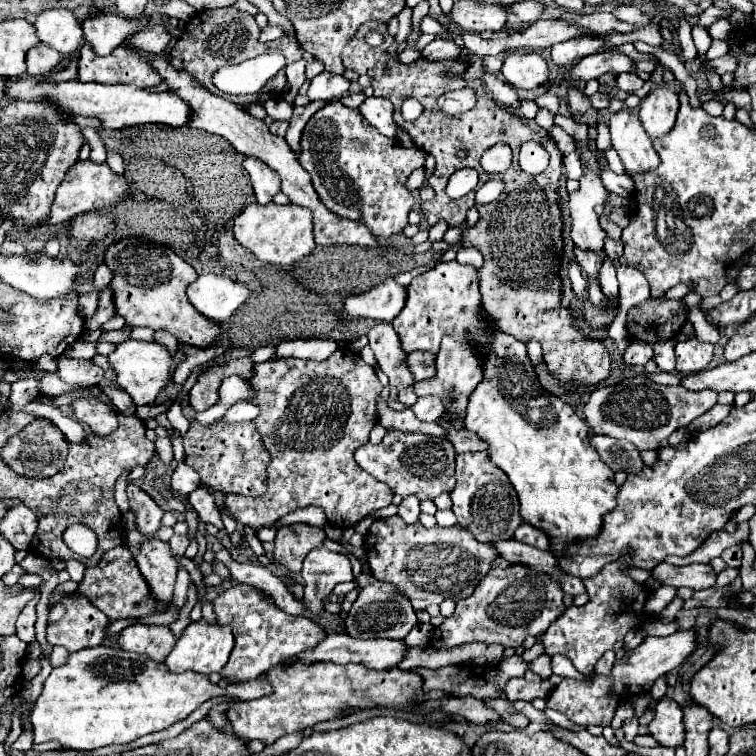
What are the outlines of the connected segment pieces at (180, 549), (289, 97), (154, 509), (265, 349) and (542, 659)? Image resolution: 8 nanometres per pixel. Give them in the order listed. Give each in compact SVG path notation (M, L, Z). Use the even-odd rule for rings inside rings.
M172 536L170 540L170 548L172 548L172 554L184 554L184 550L188 548L190 544L190 538L188 536Z
M298 60L294 64L286 66L286 90L284 90L284 100L294 106L294 100L298 96L298 88L304 84L306 76L304 76L304 66L306 60Z
M128 484L128 500L138 518L138 530L142 534L154 534L160 528L160 520L164 514L162 508L156 506L156 502L134 484Z
M262 346L262 348L256 348L254 352L252 352L252 360L254 362L264 362L264 360L272 360L274 358L274 350L276 350L276 346Z
M542 654L533 662L528 663L528 668L534 673L540 674L542 679L547 679L552 675L550 657L546 654Z

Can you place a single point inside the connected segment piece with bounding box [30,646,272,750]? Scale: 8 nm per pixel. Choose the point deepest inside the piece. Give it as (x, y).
(103, 696)

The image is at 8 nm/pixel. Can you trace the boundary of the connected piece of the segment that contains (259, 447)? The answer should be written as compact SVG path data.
M216 420L208 426L190 422L190 428L183 437L184 462L194 468L200 476L200 482L214 492L222 494L242 494L242 496L262 496L266 492L266 466L272 456L262 444L262 436L258 434L254 422L226 424Z

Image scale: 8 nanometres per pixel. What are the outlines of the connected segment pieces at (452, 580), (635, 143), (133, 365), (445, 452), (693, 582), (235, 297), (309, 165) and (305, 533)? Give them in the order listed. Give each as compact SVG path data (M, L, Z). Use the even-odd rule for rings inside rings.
M400 516L376 520L364 542L368 566L374 578L384 582L394 582L402 594L406 594L414 610L424 610L428 604L440 604L446 598L454 602L468 598L484 578L496 558L498 550L492 544L478 542L468 530L458 524L450 528L424 528L420 522L406 524Z
M622 108L616 114L612 114L610 116L610 134L612 134L612 146L618 150L620 160L622 160L622 164L628 172L646 172L646 170L658 168L658 154L652 148L652 140L644 132L644 128L640 124L640 118L634 110Z
M128 340L116 346L116 350L108 356L108 362L118 372L116 386L126 390L132 396L134 404L154 404L160 390L164 390L168 382L172 382L172 374L176 366L184 362L184 352L182 350L170 352L164 344L158 344L158 342Z
M388 430L378 446L366 444L356 450L354 458L360 468L364 468L380 482L386 482L394 490L394 494L400 494L402 498L414 494L418 500L434 500L442 492L452 492L456 486L454 446L448 440L434 438L422 432Z
M660 562L652 576L662 580L662 584L668 586L688 586L692 590L708 590L716 584L716 572L710 564L688 564L688 566L672 566L666 562Z
M202 274L188 286L190 304L210 320L228 320L250 296L250 288L222 274Z
M338 100L328 102L322 110L318 110L310 118L310 122L304 126L300 146L302 146L300 164L306 172L310 172L312 184L328 210L332 210L342 218L366 224L378 238L390 238L404 230L404 226L408 224L408 212L414 204L412 194L406 190L406 180L416 168L424 166L426 154L422 154L422 150L402 148L396 140L378 134L378 130L374 130L362 118L362 114L342 106Z
M292 524L280 528L274 538L274 560L290 572L300 572L306 554L322 546L326 534L322 528L308 524Z

